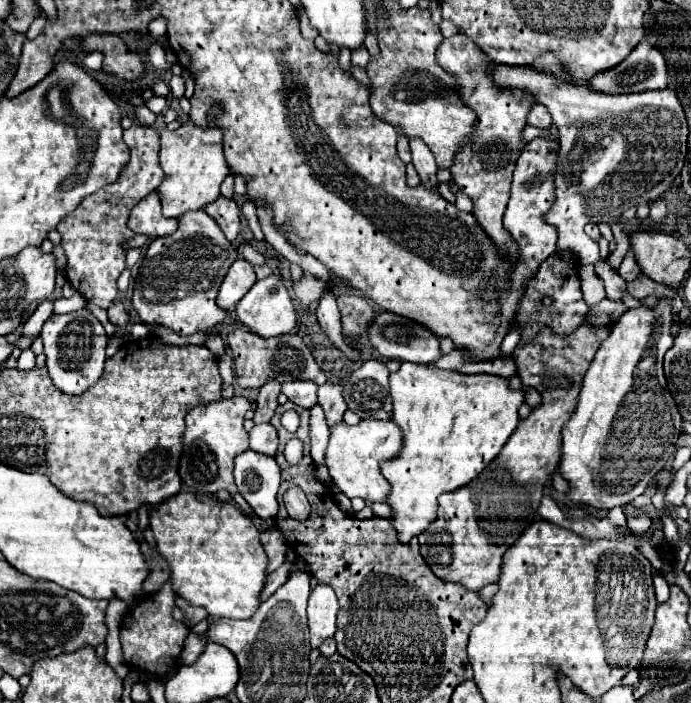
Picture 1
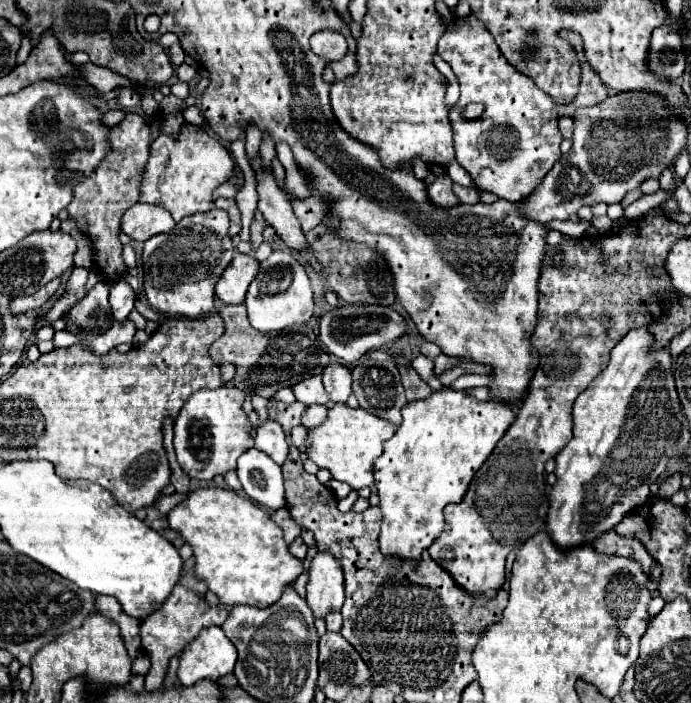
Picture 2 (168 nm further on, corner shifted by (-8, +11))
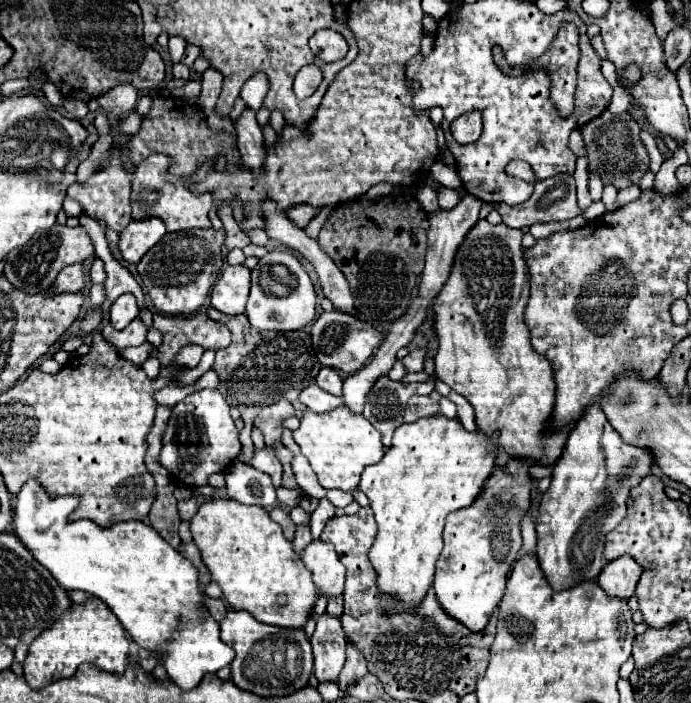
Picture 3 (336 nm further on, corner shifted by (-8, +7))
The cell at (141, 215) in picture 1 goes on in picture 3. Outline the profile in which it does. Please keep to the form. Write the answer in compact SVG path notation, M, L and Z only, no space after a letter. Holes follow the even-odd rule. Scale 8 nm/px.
M160 218L132 220L120 232L120 252L124 260L138 264L140 258L166 234L166 224Z

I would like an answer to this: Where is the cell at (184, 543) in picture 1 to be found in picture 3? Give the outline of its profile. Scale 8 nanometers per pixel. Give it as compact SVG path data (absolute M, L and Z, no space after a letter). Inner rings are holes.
M212 498L200 506L196 516L190 520L190 532L198 546L212 580L222 588L224 600L234 610L250 612L258 622L276 626L304 626L306 616L312 612L316 602L316 588L312 574L304 568L304 562L294 554L292 544L282 536L282 528L268 516L260 506L246 506L232 498Z

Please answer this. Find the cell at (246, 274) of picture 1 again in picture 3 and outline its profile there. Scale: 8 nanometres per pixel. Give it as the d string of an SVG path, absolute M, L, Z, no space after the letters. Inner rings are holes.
M244 264L224 268L216 288L212 288L212 306L226 314L244 314L250 292L250 270Z

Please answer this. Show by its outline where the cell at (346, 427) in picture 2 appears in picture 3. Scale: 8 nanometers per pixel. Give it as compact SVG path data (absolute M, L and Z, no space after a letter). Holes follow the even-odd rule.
M338 406L326 414L304 412L300 428L294 430L294 440L300 446L302 454L308 458L324 488L338 488L348 492L358 488L364 466L380 462L386 454L380 432L362 414L356 414L346 406Z

